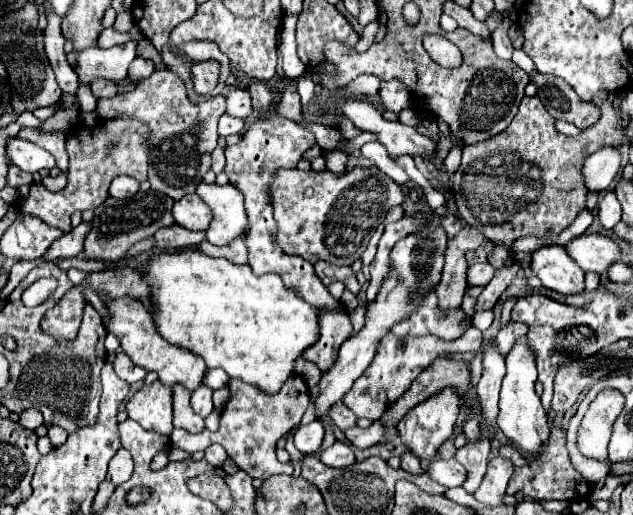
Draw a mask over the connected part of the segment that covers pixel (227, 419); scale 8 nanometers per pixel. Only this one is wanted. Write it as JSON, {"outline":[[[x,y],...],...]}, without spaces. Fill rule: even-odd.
{"outline":[[[289,375],[289,379],[283,383],[281,391],[275,395],[269,395],[261,391],[259,387],[245,383],[241,379],[231,379],[231,397],[223,409],[221,415],[221,427],[219,431],[201,431],[201,433],[191,433],[185,429],[175,429],[171,433],[171,445],[177,449],[183,449],[187,453],[193,451],[205,451],[211,443],[219,443],[225,447],[227,455],[239,465],[239,469],[247,471],[251,477],[259,479],[269,479],[275,473],[285,473],[293,475],[293,464],[281,463],[275,457],[275,445],[277,441],[301,421],[307,405],[309,405],[309,389],[305,381],[299,375]]]}

